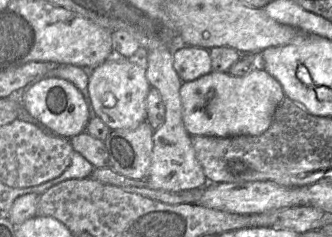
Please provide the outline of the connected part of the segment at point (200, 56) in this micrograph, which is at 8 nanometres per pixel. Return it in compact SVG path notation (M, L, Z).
M185 46L174 52L173 66L183 82L212 72L209 50L194 46Z

